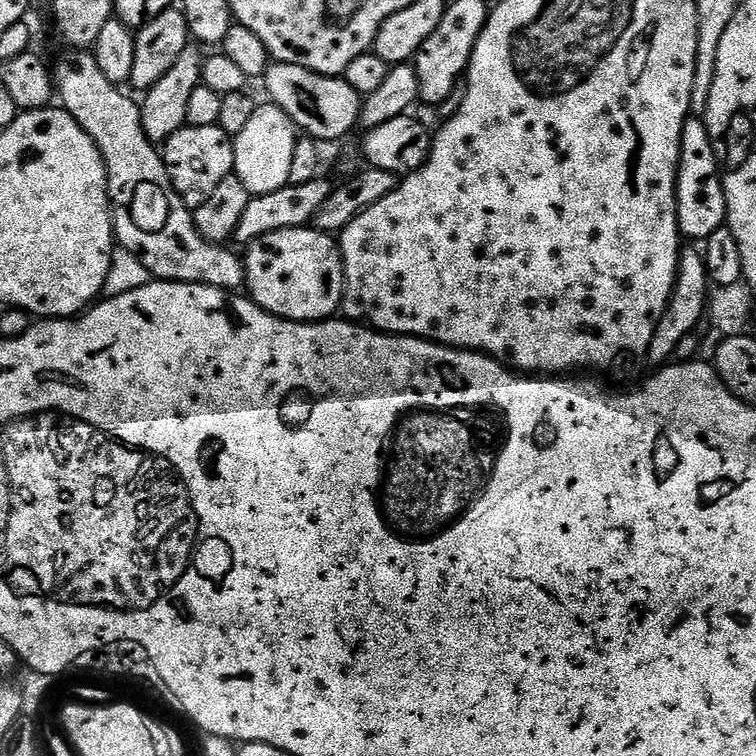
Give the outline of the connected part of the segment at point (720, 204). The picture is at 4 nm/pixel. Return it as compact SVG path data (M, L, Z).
M689 118L682 126L680 166L676 170L676 213L681 237L689 236L697 242L707 240L714 230L725 227L728 219L722 169L708 128L700 118Z

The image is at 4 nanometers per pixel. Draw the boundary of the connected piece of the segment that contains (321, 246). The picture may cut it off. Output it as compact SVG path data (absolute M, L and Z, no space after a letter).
M312 226L274 230L247 245L245 252L248 253L243 253L242 259L247 295L271 316L307 324L323 322L341 311L344 303L344 259L340 257L339 243L329 233L318 232Z

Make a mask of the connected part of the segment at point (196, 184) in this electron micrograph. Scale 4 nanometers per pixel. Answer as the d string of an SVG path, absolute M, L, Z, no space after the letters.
M219 124L179 128L172 139L163 145L162 155L174 190L184 205L193 210L202 206L202 202L206 202L206 198L218 190L222 178L233 175L236 167L233 137L228 136Z

